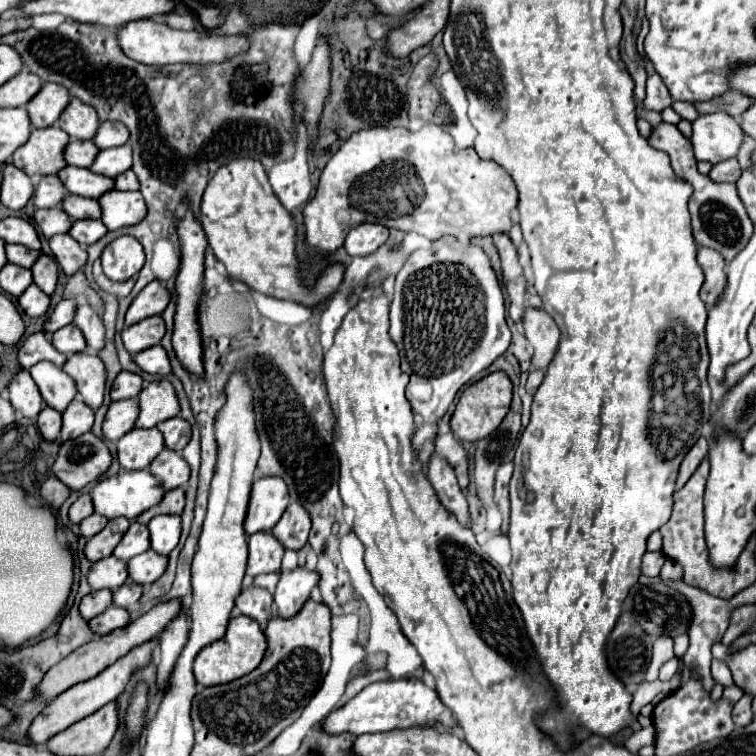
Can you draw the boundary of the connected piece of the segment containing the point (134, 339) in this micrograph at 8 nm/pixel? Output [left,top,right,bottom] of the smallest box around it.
[121,316,165,354]

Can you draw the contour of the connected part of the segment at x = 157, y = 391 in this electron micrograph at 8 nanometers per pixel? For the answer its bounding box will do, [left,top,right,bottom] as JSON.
[135,380,179,428]

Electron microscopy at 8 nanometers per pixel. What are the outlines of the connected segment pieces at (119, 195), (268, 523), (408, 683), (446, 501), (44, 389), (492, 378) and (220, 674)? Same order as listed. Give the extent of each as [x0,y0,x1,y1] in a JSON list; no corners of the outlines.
[[99,192,145,230],[245,476,287,536],[321,678,455,736],[427,454,469,524],[29,362,77,412],[451,372,511,442],[193,616,265,686]]

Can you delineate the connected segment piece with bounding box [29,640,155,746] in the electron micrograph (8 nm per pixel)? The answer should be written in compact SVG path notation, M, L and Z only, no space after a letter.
M155 640L153 642L147 642L147 644L139 646L139 648L133 648L133 652L129 652L127 656L123 656L121 660L117 660L115 664L107 666L97 678L91 678L87 682L79 682L77 686L71 686L69 690L65 690L63 694L59 694L53 702L49 702L45 706L45 710L29 726L29 738L31 738L31 742L37 744L37 746L43 746L57 732L69 728L73 722L79 722L81 718L97 712L101 706L113 702L123 692L123 688L125 688L129 676L133 674L133 670L137 670L137 668L141 668L141 666L145 666L149 662L153 644L155 644Z

